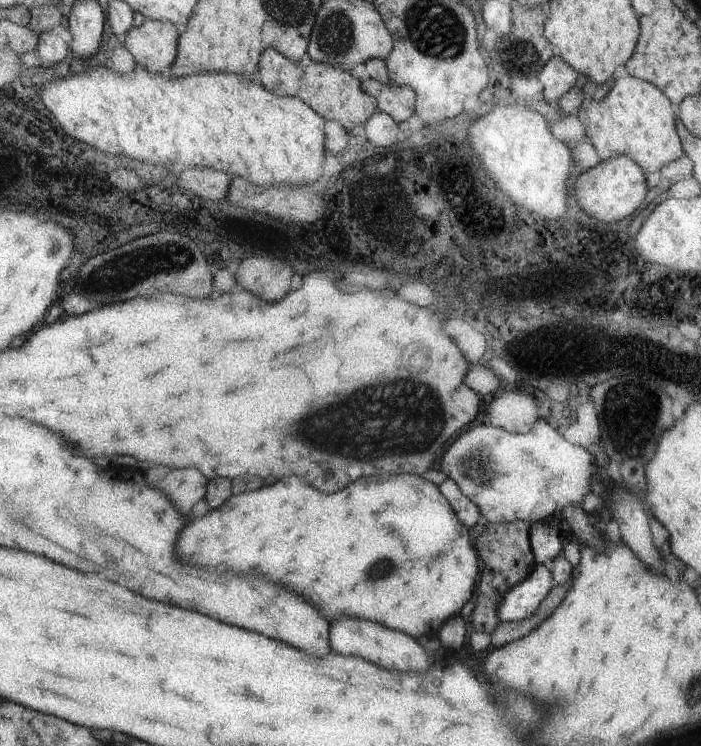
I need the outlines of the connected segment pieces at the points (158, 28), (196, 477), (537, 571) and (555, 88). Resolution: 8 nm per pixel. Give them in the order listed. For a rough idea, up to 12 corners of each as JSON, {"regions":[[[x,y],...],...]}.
{"regions":[[[144,19],[121,40],[135,64],[166,74],[176,58],[177,30]],[[151,466],[149,486],[163,490],[182,515],[207,492],[195,468]],[[543,563],[498,602],[499,621],[531,616],[551,588]],[[555,54],[536,78],[554,102],[575,86],[578,72]]]}

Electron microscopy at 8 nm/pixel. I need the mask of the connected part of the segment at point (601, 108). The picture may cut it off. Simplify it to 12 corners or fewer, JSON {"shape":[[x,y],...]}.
{"shape":[[627,74],[576,116],[600,161],[683,155],[672,102]]}

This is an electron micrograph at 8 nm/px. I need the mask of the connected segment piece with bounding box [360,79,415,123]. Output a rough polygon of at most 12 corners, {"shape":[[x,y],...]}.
{"shape":[[373,79],[360,89],[396,123],[413,115],[415,94]]}

